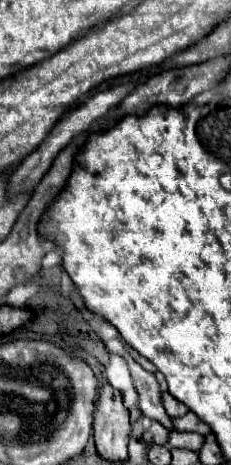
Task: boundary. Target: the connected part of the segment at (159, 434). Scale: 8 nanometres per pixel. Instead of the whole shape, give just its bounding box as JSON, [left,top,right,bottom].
[144,422,170,446]

